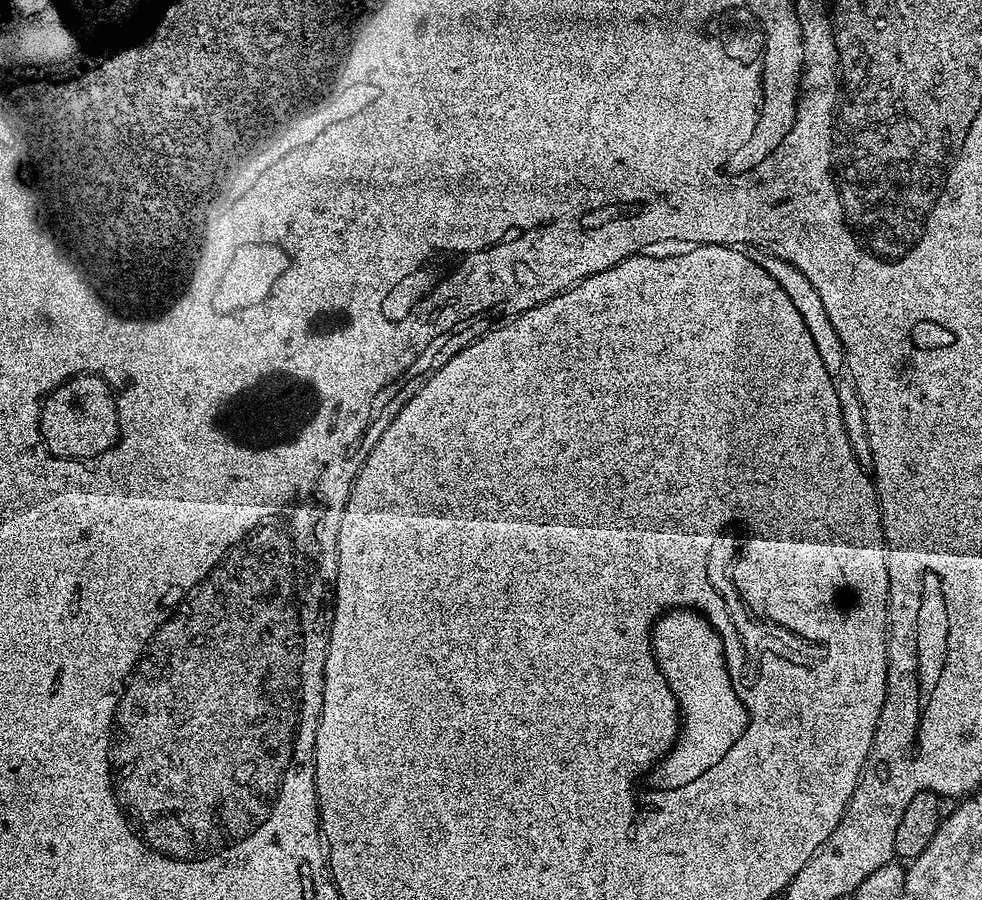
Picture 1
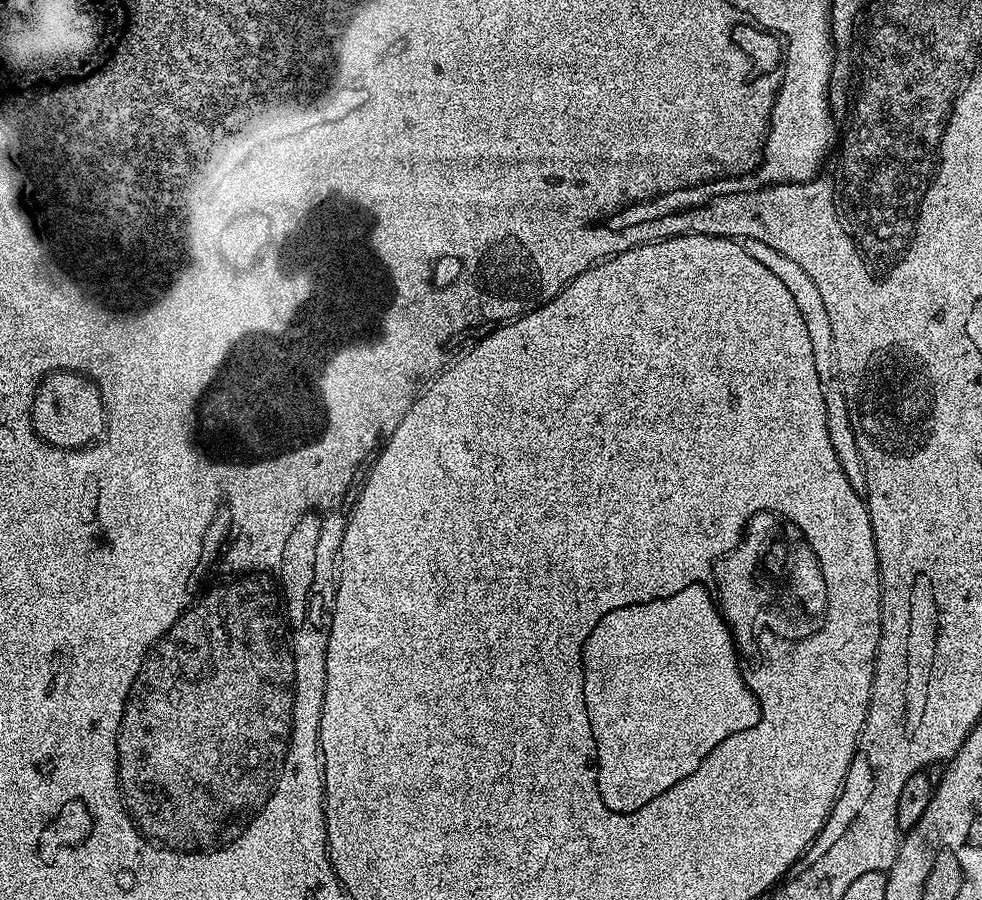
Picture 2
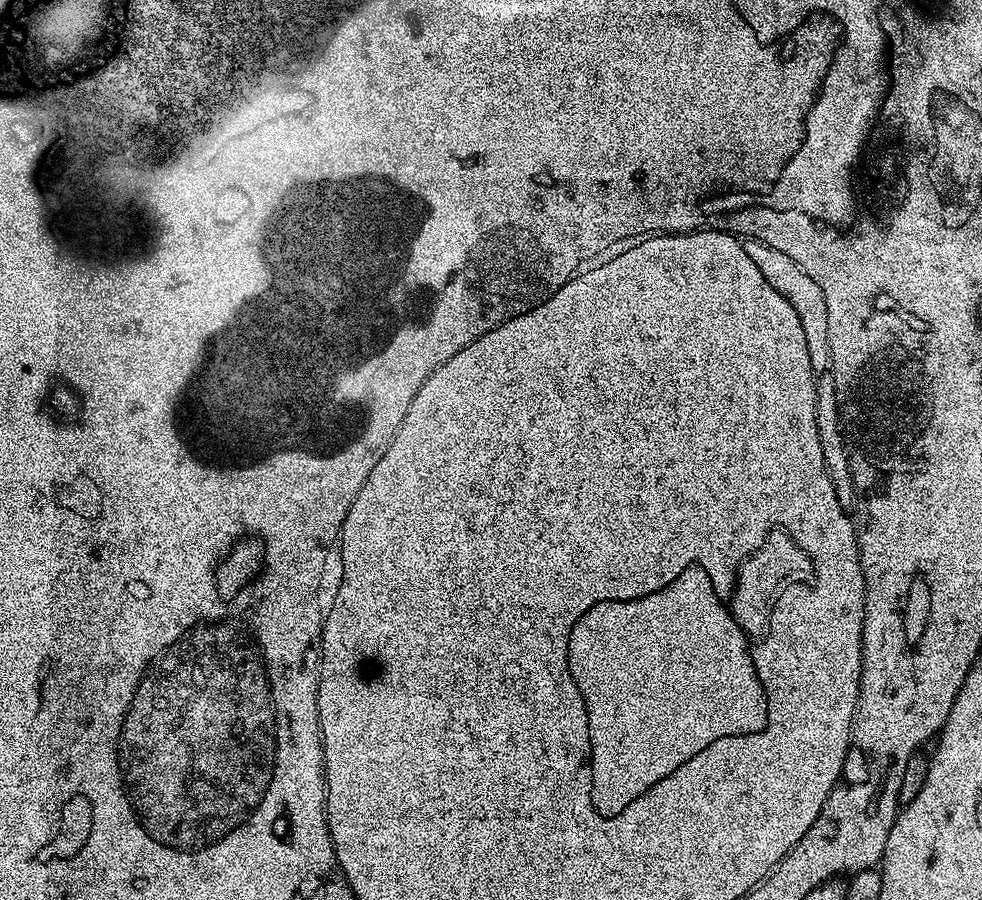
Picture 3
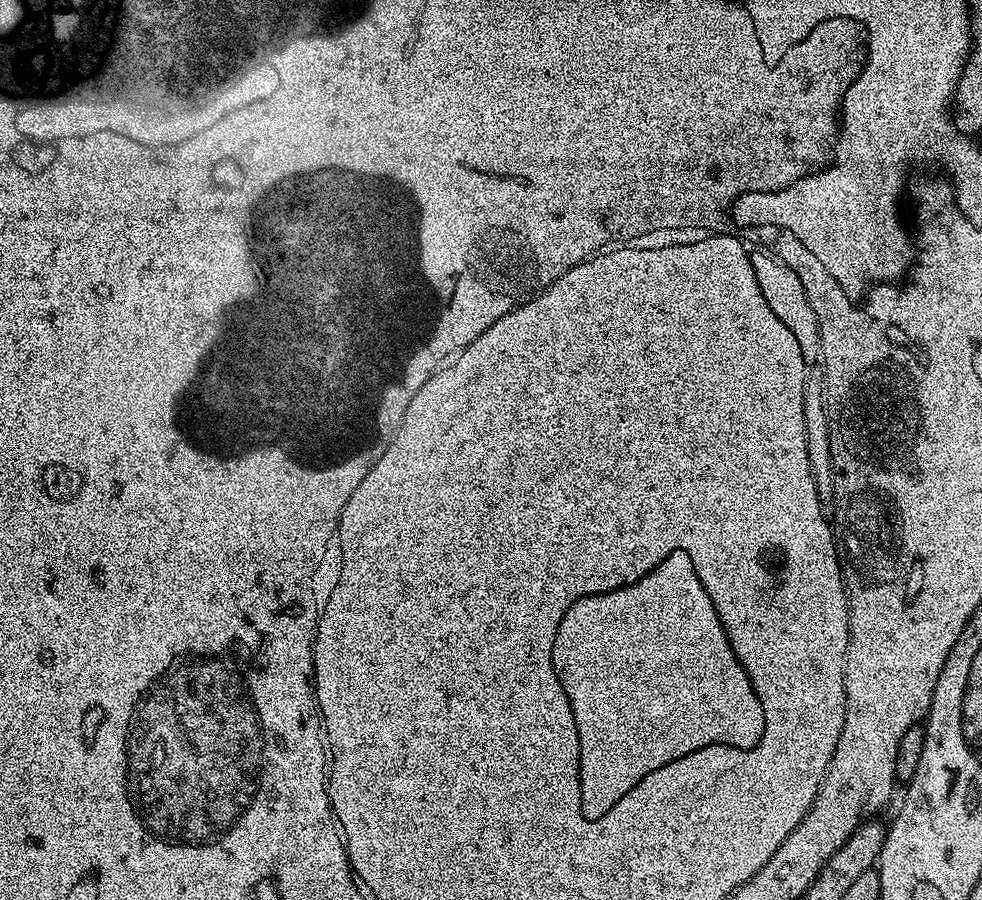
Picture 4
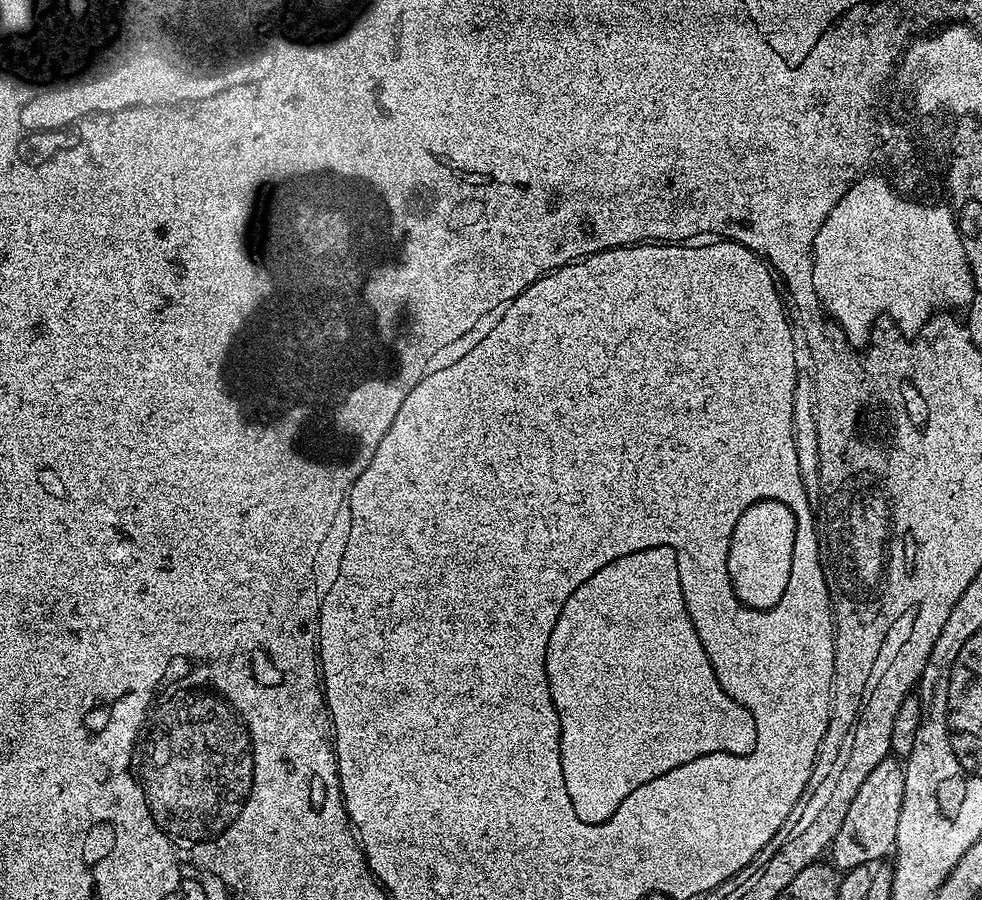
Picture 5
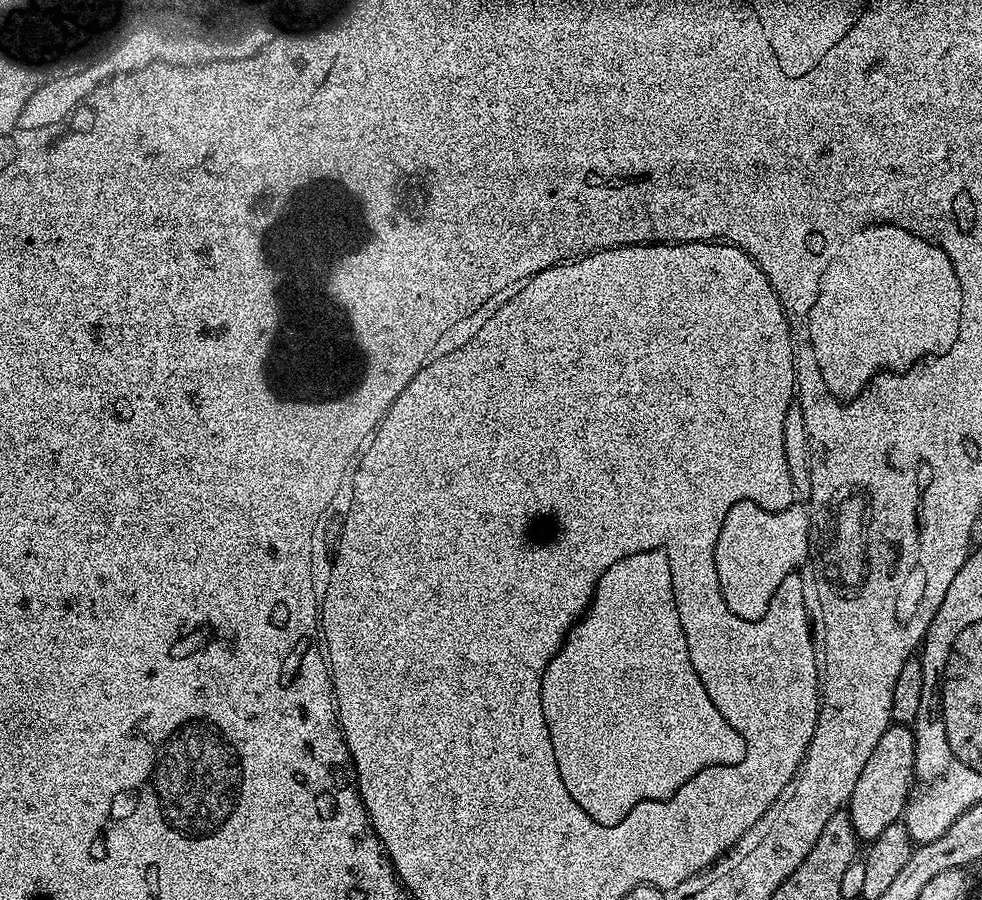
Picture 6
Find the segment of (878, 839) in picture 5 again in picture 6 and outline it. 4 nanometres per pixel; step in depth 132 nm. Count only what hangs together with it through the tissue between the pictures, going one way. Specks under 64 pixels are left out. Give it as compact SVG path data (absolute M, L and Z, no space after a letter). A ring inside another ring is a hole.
M889 724L888 729L878 738L878 746L874 746L874 754L862 766L862 774L858 774L858 786L854 786L852 799L846 805L846 811L852 817L852 825L861 841L871 842L886 830L886 826L897 823L903 817L904 808L908 804L908 794L912 791L916 774L916 733L907 724Z

